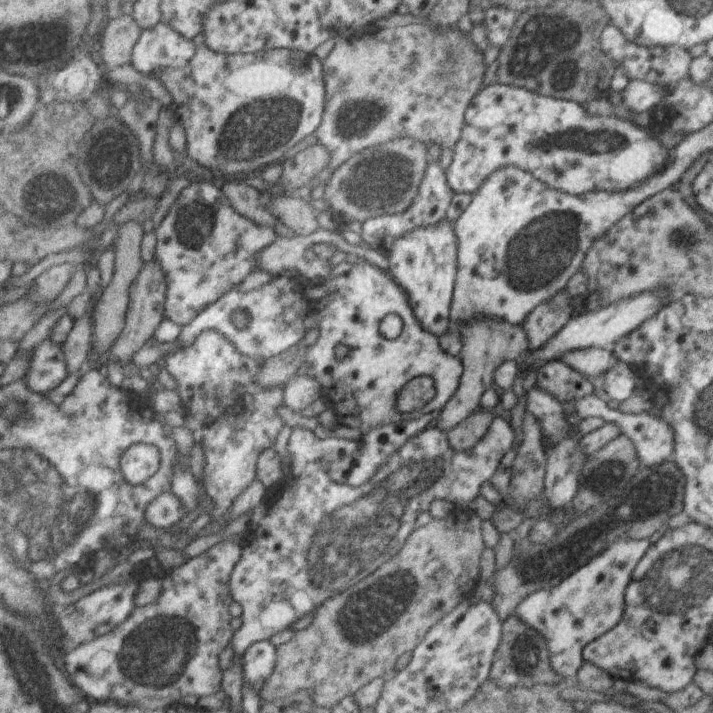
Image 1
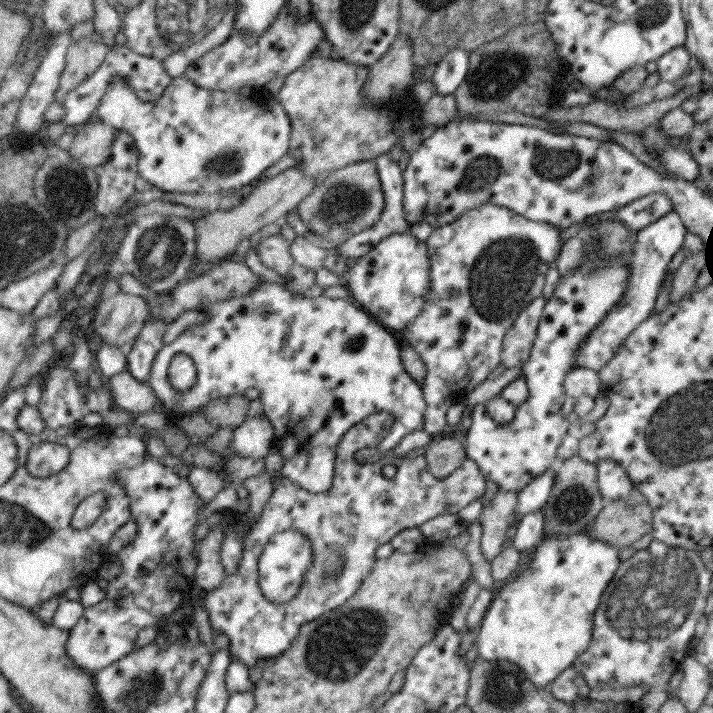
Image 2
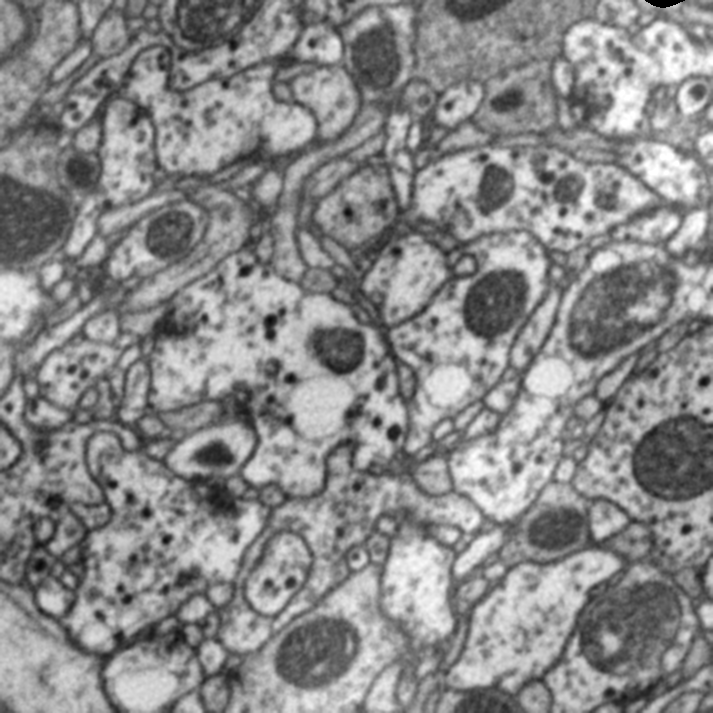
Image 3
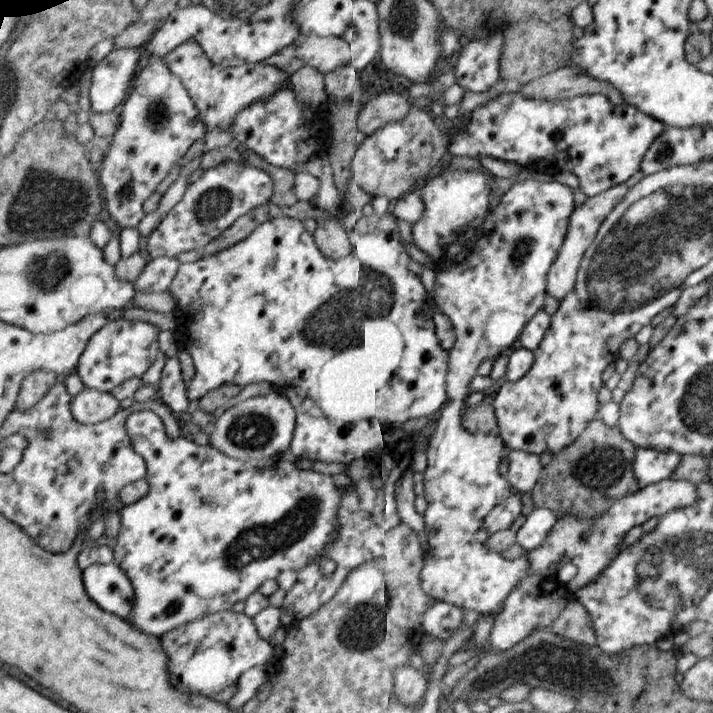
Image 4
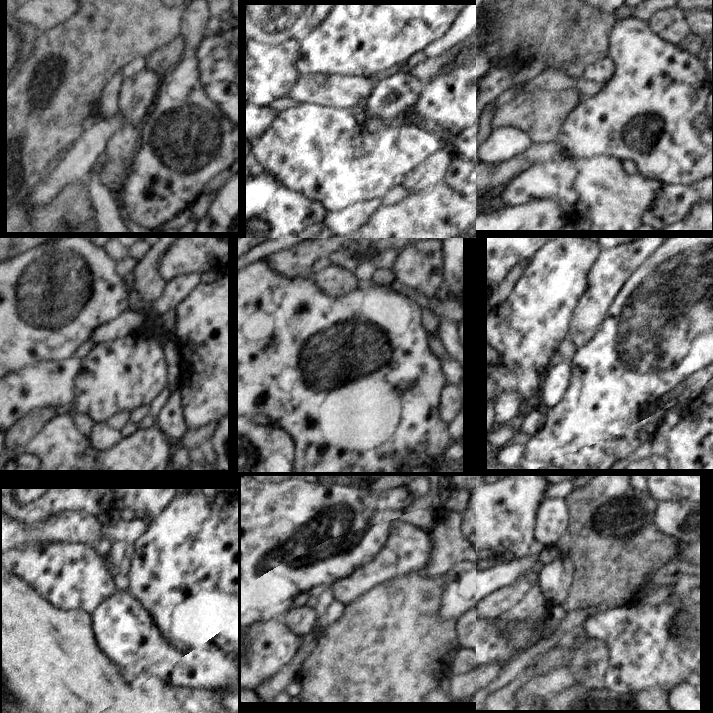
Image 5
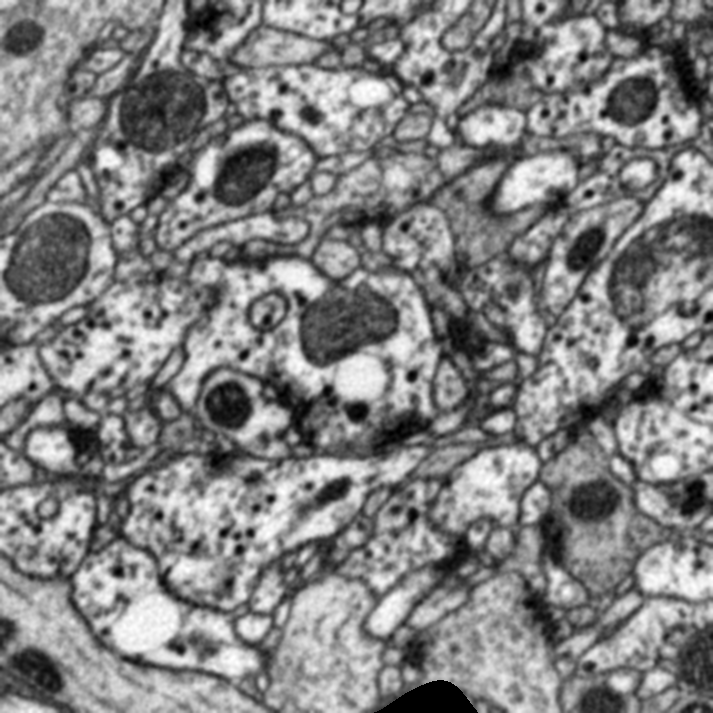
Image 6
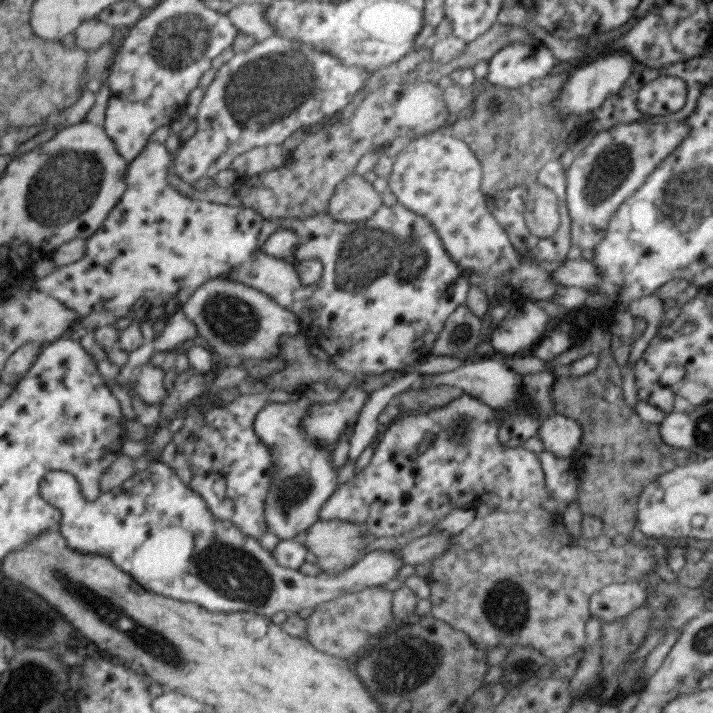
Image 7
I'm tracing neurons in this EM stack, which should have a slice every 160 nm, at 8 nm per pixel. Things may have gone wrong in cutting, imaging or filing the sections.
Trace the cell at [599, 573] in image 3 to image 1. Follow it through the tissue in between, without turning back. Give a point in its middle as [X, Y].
[586, 606]

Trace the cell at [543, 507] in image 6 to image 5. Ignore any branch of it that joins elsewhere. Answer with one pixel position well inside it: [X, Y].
[553, 520]

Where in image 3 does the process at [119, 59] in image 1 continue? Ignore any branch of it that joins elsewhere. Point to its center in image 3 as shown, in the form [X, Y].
[112, 38]

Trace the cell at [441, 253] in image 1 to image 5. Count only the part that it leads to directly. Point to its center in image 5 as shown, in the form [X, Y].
[495, 247]

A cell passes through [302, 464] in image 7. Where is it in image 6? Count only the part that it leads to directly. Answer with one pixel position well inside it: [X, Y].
[273, 590]

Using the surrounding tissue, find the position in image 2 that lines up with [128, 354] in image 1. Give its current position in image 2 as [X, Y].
[94, 394]

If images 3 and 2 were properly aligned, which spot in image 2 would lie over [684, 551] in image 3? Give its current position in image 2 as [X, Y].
[700, 518]

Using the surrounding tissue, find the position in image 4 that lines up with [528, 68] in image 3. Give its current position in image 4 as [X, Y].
[555, 10]

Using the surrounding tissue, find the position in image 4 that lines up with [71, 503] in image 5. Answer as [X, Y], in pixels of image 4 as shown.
[61, 461]

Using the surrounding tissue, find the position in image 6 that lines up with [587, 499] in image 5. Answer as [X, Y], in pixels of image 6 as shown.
[560, 479]

